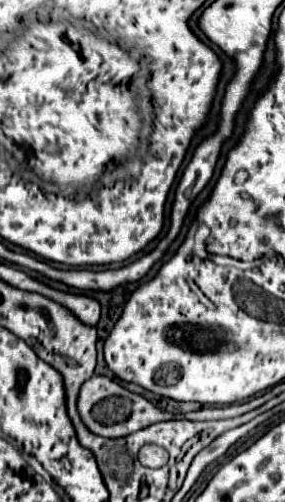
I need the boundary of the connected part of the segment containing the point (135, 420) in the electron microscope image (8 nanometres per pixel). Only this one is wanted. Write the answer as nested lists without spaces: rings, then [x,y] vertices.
[[[93,375],[81,385],[79,397],[77,397],[77,409],[79,409],[81,421],[85,423],[85,427],[91,433],[95,433],[99,437],[107,437],[107,439],[125,437],[139,429],[145,429],[157,421],[173,419],[171,413],[157,409],[145,397],[127,391],[125,387],[121,387],[119,383],[115,383],[113,379],[109,379],[105,375]]]

